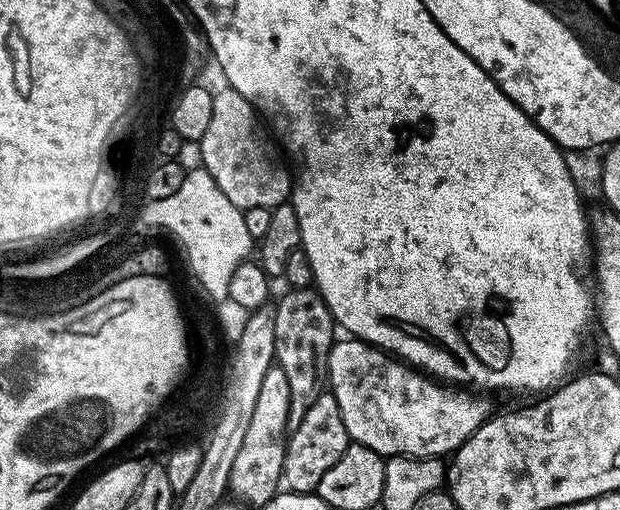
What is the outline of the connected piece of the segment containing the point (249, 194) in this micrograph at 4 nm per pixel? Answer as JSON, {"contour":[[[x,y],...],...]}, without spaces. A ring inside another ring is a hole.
{"contour":[[[222,86],[222,89],[214,92],[212,119],[200,141],[200,164],[208,174],[212,174],[212,178],[216,178],[216,186],[224,190],[232,206],[243,210],[252,206],[271,209],[278,204],[287,203],[292,191],[291,169],[284,163],[275,141],[266,137],[267,129],[264,124],[262,129],[261,123],[263,121],[259,113],[255,112],[254,107],[235,88]]]}

